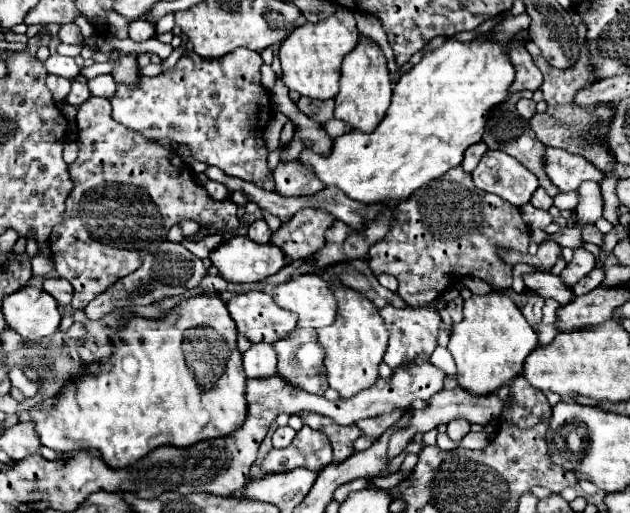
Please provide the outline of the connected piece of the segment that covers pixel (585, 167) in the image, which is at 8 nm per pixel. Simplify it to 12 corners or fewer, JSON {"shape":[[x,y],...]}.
{"shape":[[546,149],[546,173],[562,191],[586,179],[602,181],[582,155]]}

